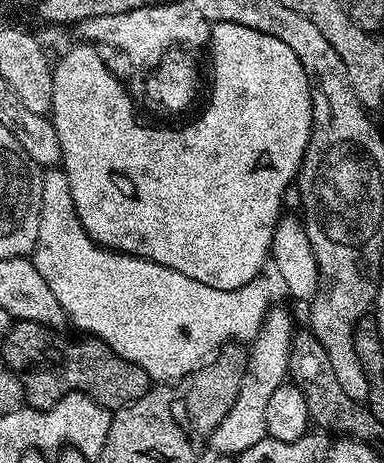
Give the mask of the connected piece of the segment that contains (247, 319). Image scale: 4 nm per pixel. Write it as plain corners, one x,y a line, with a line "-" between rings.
61,167
43,173
39,239
35,239
31,260
51,289
51,295
59,299
66,318
81,328
78,330
98,337
115,351
115,355
143,367
143,371
157,383
180,381
206,364
222,345
253,342
271,308
269,285
264,279
238,289
216,289
207,287
207,283
195,283
195,279
187,279
187,275
179,275
179,271
171,271
171,267
163,267
142,257
115,253
97,244
91,235
87,235
83,223
79,223
75,199
71,199
71,183
67,183
67,175

